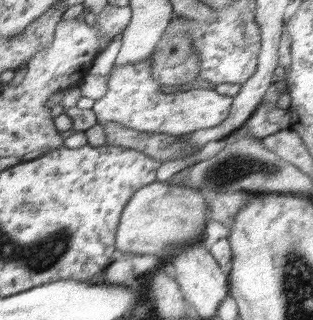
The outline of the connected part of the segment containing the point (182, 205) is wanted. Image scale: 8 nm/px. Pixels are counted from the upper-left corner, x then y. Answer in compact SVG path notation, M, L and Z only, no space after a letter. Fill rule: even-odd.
M153 182L141 188L125 206L121 228L117 232L117 252L167 256L173 246L179 250L205 236L209 224L207 192L173 182Z

